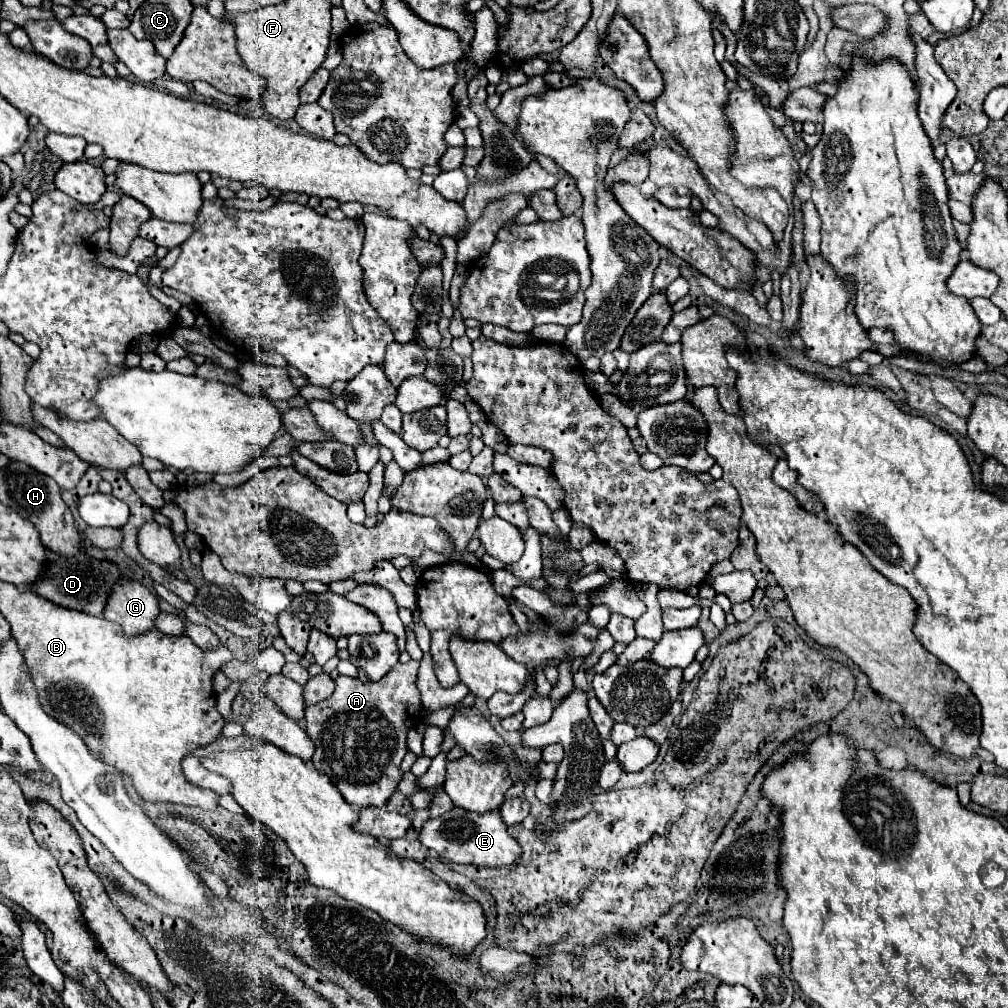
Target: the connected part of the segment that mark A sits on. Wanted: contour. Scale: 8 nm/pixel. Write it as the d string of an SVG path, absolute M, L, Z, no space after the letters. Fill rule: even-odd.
M409 661L407 665L397 663L383 679L379 681L363 681L359 677L345 677L339 675L335 679L335 691L331 697L307 705L305 709L305 721L307 721L307 735L311 737L315 745L313 765L317 771L331 777L333 785L341 791L347 803L355 807L381 807L387 803L387 799L395 793L399 781L401 781L401 761L405 757L407 749L407 733L421 721L423 703L421 695L415 687L415 677L419 671L417 661Z

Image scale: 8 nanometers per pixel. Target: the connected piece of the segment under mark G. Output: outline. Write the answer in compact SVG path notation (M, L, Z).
M121 579L119 587L113 587L103 617L119 623L127 637L155 631L155 619L159 615L157 597L137 581Z

